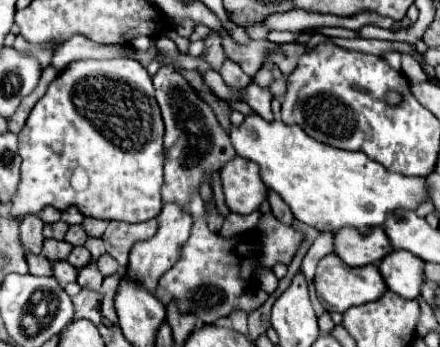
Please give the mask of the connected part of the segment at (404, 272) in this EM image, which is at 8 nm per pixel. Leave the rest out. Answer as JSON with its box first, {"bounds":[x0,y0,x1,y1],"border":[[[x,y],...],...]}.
{"bounds":[378,251,424,299],"border":[[[392,251],[380,261],[378,269],[390,291],[404,299],[418,299],[424,285],[424,263],[408,251]]]}

